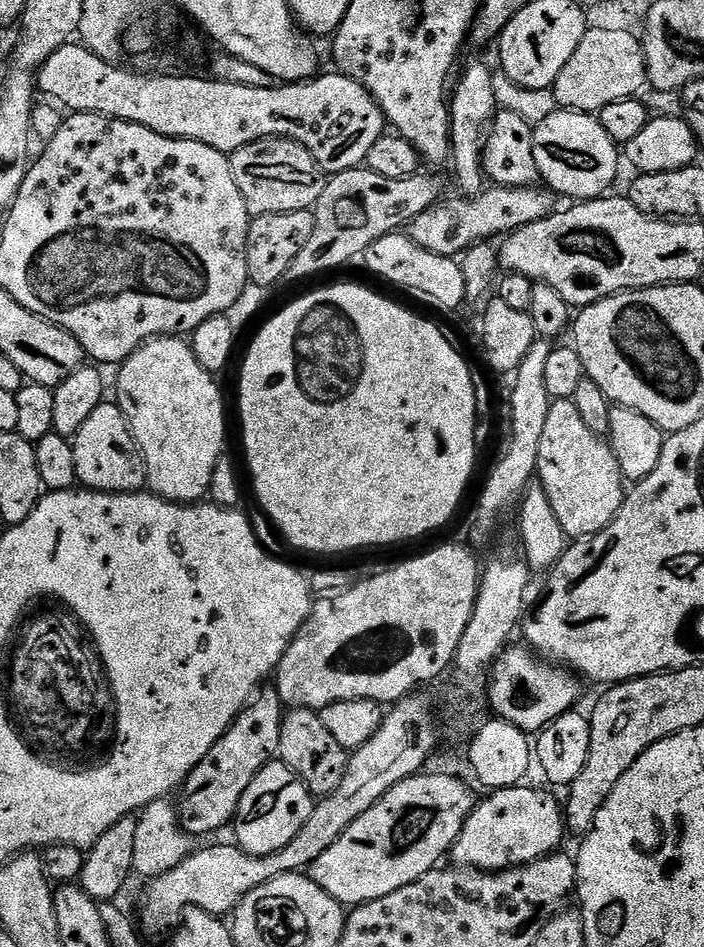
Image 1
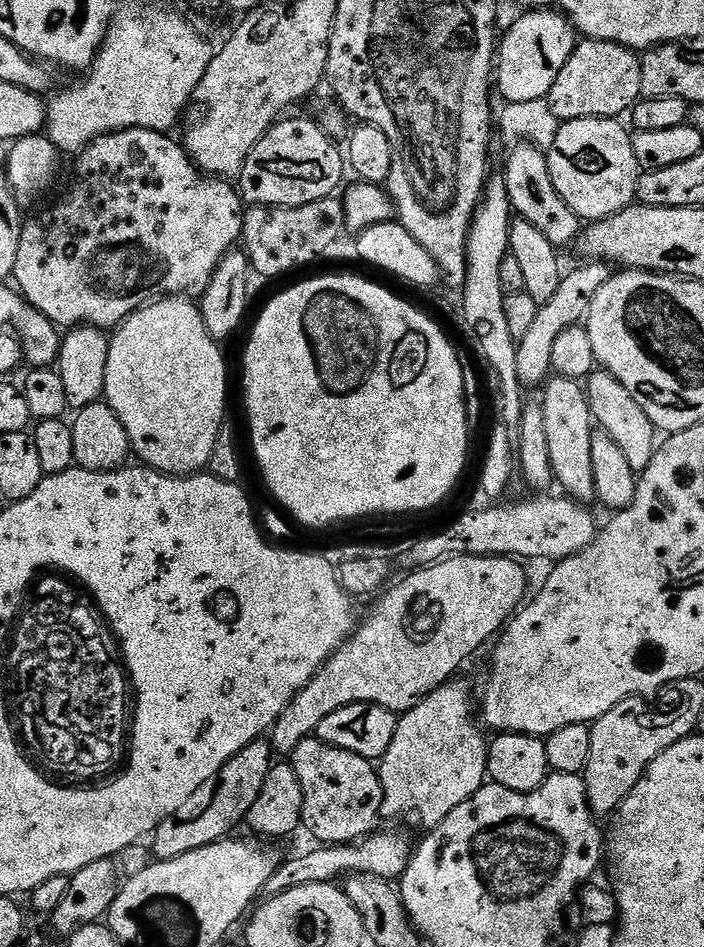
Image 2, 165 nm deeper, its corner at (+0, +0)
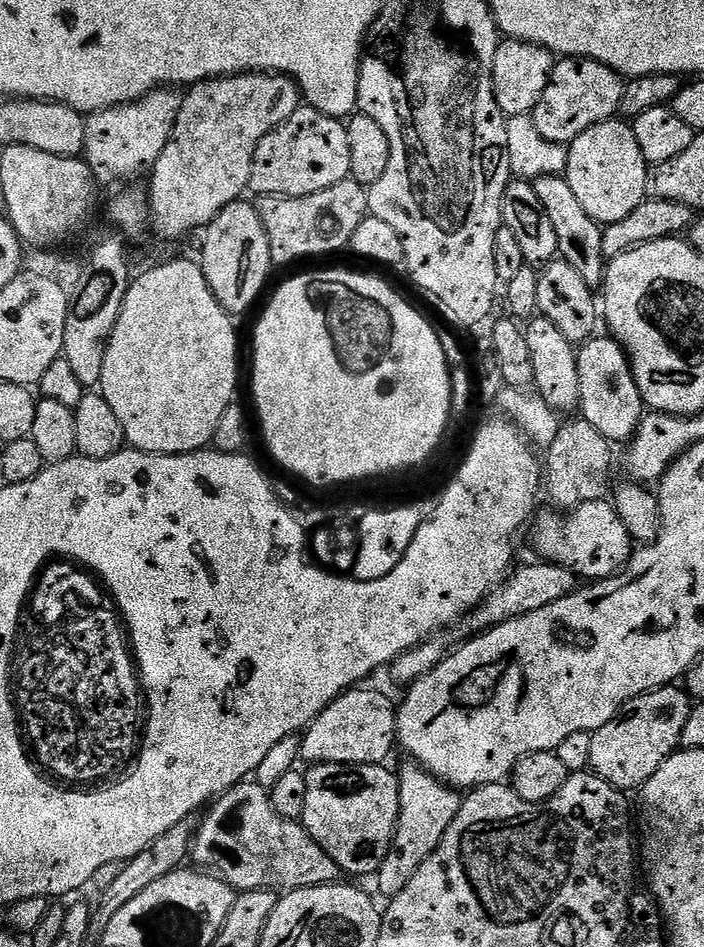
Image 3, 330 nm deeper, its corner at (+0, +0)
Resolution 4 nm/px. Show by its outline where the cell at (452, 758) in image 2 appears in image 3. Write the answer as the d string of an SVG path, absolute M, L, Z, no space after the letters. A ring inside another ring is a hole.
M415 762L405 763L404 769L399 769L400 781L400 813L396 823L396 833L392 836L392 848L386 854L386 862L382 862L379 872L374 877L374 883L380 887L384 898L402 894L406 890L406 882L414 878L414 874L438 850L450 822L460 809L461 793L455 788L449 788L440 780L435 780Z

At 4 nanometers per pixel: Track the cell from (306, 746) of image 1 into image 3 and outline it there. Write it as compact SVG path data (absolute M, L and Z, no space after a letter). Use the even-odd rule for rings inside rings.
M313 764L304 772L306 810L302 817L305 831L348 876L375 877L392 848L392 836L400 813L400 781L384 764Z

